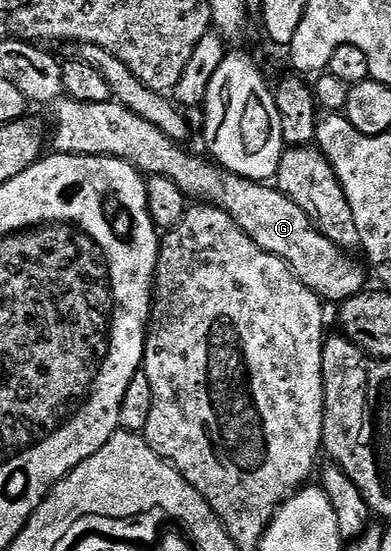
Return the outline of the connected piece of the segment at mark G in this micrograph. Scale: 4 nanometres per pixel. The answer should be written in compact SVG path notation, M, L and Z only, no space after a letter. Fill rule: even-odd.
M61 98L51 105L50 112L52 112L50 144L51 147L52 144L56 147L53 149L57 153L66 156L113 156L119 160L125 160L127 164L133 164L141 174L168 176L174 182L178 182L180 189L188 195L189 201L210 204L212 207L221 208L226 214L230 214L230 218L234 218L237 226L254 243L262 246L262 250L286 261L292 267L294 275L314 295L329 305L332 303L333 306L339 306L346 298L365 291L364 268L352 257L355 255L349 254L334 242L330 242L330 238L326 238L317 230L312 219L306 214L306 210L302 210L302 206L298 206L289 196L282 194L279 188L269 186L259 180L247 180L238 174L228 172L203 155L200 157L195 156L192 152L187 152L183 143L171 140L166 134L162 134L162 130L158 130L158 126L146 122L146 118L138 118L138 114L134 114L126 106L116 103L115 99L106 102L78 102Z

